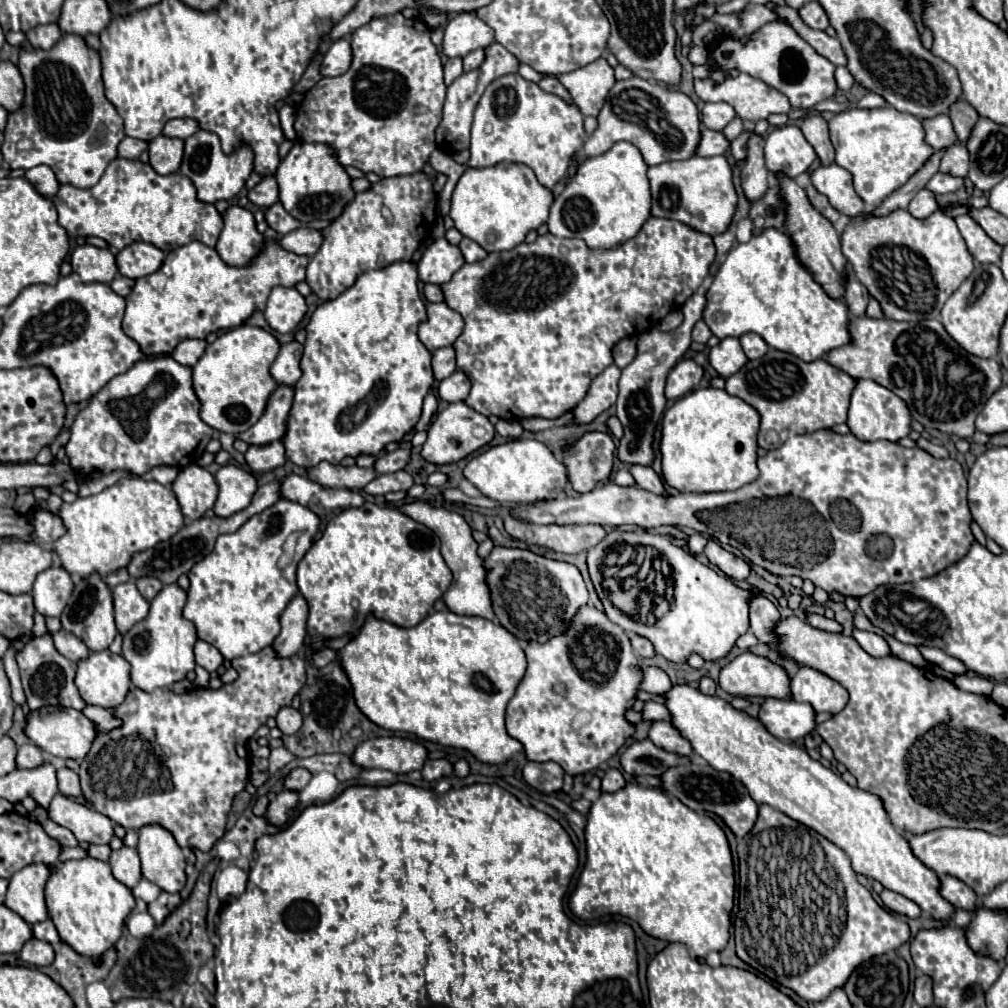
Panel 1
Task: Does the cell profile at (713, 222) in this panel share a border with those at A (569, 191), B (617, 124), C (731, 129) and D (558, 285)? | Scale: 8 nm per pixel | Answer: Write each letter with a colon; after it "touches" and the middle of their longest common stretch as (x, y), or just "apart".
A: touches (649, 190)
B: touches (672, 160)
C: apart
D: touches (685, 224)

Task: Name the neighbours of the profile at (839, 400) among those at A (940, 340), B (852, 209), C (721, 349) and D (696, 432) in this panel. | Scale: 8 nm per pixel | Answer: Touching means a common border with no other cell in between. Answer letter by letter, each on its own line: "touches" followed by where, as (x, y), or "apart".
A: touches (839, 369)
B: apart
C: touches (738, 370)
D: touches (751, 406)

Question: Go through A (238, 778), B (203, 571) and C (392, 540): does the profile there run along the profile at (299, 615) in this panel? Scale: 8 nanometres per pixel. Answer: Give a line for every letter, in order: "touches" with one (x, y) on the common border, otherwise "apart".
A: touches (281, 655)
B: touches (279, 619)
C: touches (306, 614)

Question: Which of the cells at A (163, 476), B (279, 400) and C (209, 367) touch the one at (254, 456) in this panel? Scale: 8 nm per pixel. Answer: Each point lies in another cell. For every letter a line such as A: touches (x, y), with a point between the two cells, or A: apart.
A: apart
B: touches (267, 443)
C: apart

